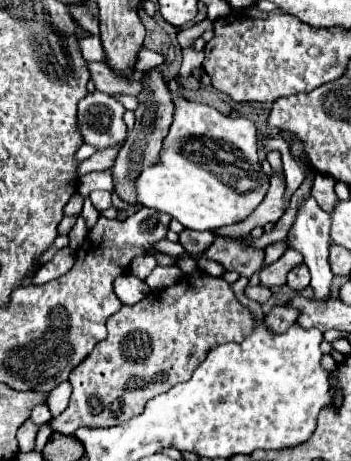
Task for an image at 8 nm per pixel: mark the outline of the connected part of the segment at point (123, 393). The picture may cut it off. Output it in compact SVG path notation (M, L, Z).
M190 274L184 276L176 286L150 292L144 300L134 306L122 306L110 320L108 320L108 338L102 340L92 354L80 362L72 374L72 396L68 408L60 416L52 418L48 426L52 432L60 434L74 434L80 427L110 428L122 424L136 414L140 414L146 402L158 394L168 392L180 382L190 380L192 372L204 362L206 354L228 342L240 342L252 332L252 314L246 306L242 306L230 290L230 284L222 278L214 278L210 274L198 276Z

